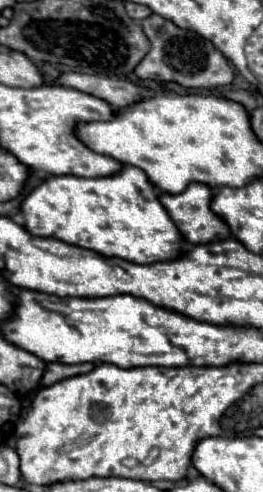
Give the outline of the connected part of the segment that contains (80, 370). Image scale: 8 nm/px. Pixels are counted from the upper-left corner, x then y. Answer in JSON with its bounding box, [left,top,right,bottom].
[40,362,94,386]

